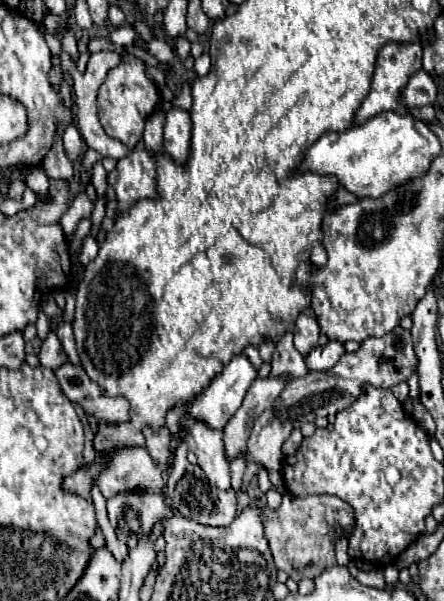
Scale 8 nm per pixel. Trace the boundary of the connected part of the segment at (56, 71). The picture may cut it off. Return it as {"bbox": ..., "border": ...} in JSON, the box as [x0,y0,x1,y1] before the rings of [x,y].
{"bbox":[49,55,63,91],"border":[[[53,55],[53,67],[51,67],[51,71],[49,71],[49,83],[51,83],[51,87],[53,87],[55,91],[59,91],[59,85],[63,83],[61,61],[59,61],[59,57],[55,57],[55,55]]]}

